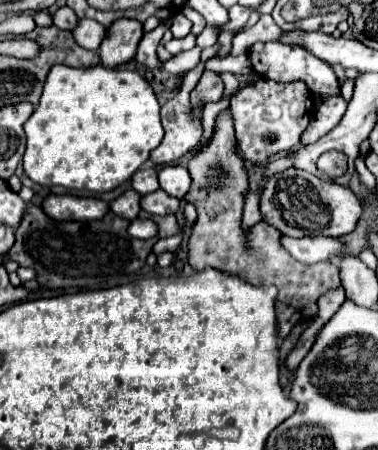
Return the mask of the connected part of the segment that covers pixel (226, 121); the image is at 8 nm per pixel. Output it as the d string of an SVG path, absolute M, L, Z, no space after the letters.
M231 111L219 113L209 143L189 159L187 171L191 175L191 189L185 195L185 201L193 203L197 209L197 221L189 237L191 267L195 271L215 267L227 273L247 273L247 277L255 285L277 285L279 295L275 301L275 309L279 339L287 337L295 323L315 317L319 295L341 283L339 269L333 261L305 265L293 259L279 243L281 233L267 223L257 223L249 231L241 227L241 213L245 205L245 193L249 191L249 177L243 159L235 151Z

